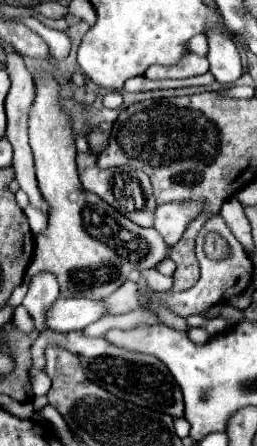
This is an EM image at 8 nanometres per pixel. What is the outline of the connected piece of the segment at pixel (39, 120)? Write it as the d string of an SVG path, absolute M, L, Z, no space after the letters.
M41 72L35 78L35 86L37 94L29 110L29 144L35 154L37 182L51 210L47 230L35 237L27 278L31 280L35 272L53 272L59 280L61 296L103 300L127 280L131 270L155 268L167 258L169 246L163 244L153 228L137 226L97 194L81 188L75 166L75 134L69 116L59 106L61 86L49 72Z

